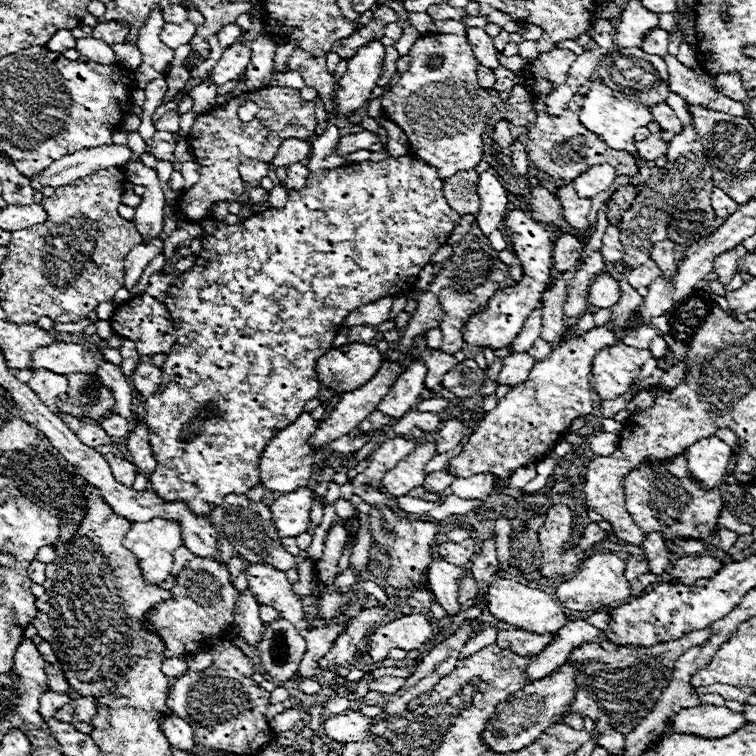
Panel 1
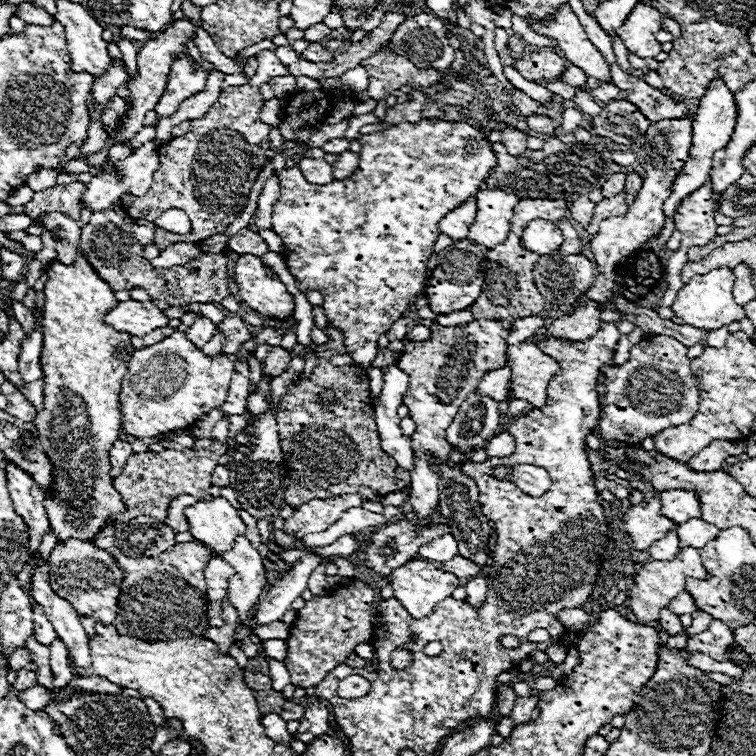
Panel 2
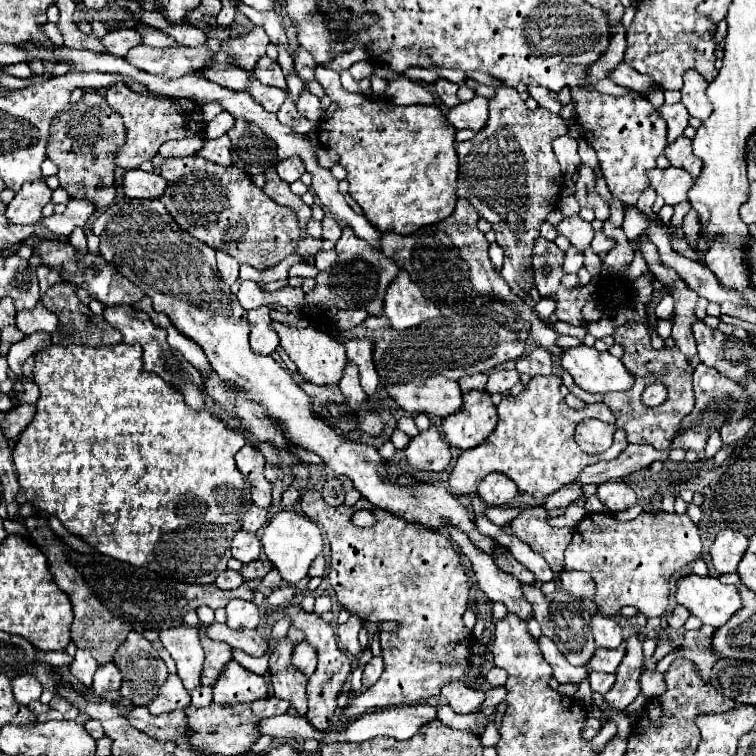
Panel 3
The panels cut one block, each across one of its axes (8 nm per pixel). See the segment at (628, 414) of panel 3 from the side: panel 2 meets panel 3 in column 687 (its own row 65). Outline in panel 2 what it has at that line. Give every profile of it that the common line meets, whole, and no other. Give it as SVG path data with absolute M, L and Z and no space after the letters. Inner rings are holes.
M384 44L378 52L364 58L360 66L368 72L368 88L358 96L356 102L374 100L380 102L382 98L388 98L404 84L414 84L420 88L430 88L442 80L442 72L428 68L420 70L416 68L406 56L394 54L388 44Z

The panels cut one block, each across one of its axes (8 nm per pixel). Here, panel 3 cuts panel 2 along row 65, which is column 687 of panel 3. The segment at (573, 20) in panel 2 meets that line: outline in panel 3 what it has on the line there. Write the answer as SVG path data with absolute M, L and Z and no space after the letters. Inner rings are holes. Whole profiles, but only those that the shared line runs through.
M686 574L674 578L676 602L684 604L702 624L720 628L726 620L742 608L736 586L726 586L718 578Z

